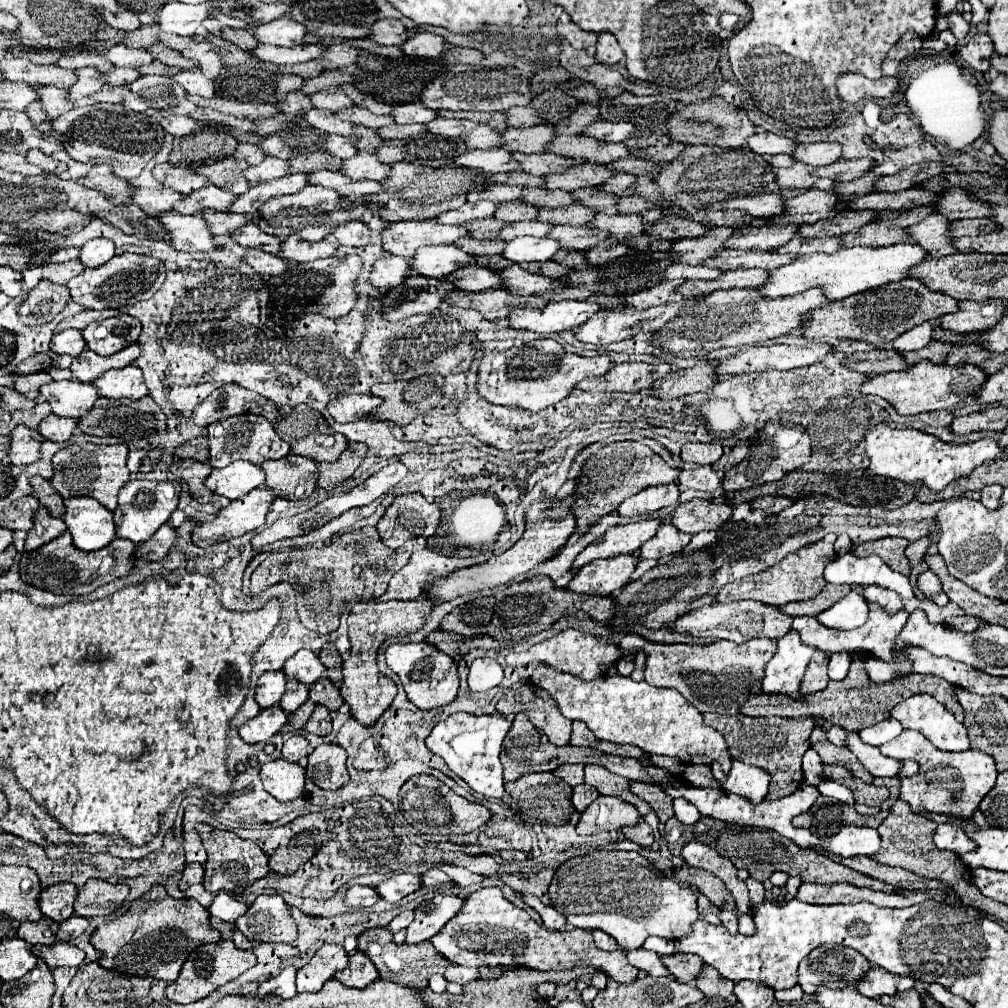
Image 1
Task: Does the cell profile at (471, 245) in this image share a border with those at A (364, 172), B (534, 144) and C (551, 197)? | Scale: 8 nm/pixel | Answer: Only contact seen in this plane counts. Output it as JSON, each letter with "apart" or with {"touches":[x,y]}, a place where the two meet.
{"A":"apart","B":"apart","C":"apart"}

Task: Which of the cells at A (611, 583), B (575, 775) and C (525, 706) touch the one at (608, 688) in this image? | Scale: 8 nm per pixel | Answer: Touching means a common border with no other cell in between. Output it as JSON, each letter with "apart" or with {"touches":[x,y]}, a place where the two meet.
{"A":"apart","B":"apart","C":{"touches":[553,698]}}

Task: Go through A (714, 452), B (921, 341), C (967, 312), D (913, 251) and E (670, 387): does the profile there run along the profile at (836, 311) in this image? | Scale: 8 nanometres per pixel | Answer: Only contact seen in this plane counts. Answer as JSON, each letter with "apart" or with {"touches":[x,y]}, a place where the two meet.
{"A":"apart","B":{"touches":[913,326]},"C":{"touches":[951,313]},"D":{"touches":[869,289]},"E":"apart"}

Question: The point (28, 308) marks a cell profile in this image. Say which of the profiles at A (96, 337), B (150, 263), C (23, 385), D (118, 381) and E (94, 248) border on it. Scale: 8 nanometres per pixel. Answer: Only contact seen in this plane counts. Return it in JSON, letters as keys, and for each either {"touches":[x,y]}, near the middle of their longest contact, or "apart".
{"A":"apart","B":{"touches":[68,292]},"C":"apart","D":"apart","E":"apart"}

